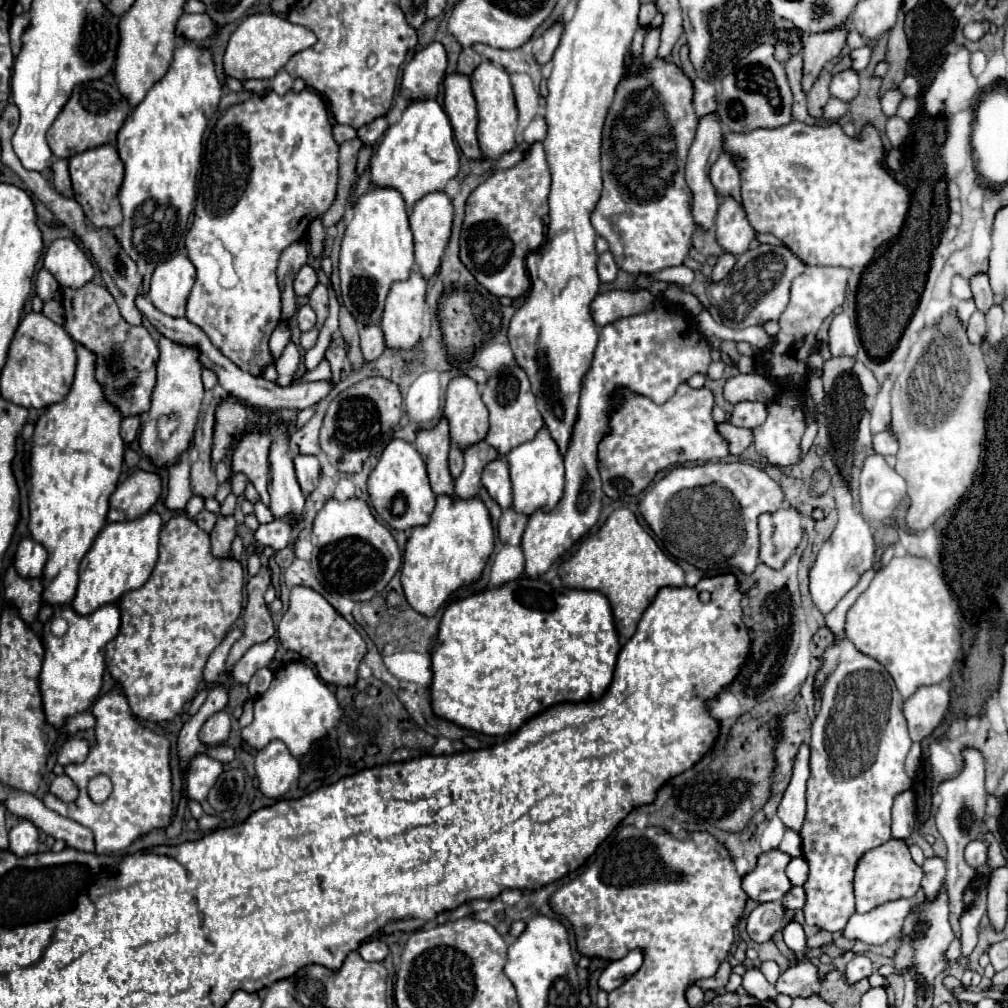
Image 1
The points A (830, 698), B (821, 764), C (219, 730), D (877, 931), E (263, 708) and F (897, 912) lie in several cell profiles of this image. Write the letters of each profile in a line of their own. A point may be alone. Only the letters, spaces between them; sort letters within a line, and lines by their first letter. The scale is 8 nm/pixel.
A B
C
D F
E

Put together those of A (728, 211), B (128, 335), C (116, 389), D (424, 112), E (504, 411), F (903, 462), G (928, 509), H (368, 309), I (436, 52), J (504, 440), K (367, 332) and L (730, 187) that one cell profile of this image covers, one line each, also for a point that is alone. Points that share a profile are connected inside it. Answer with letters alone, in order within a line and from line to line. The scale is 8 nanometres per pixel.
A
B C
D
E J
F G
H
I
K
L

